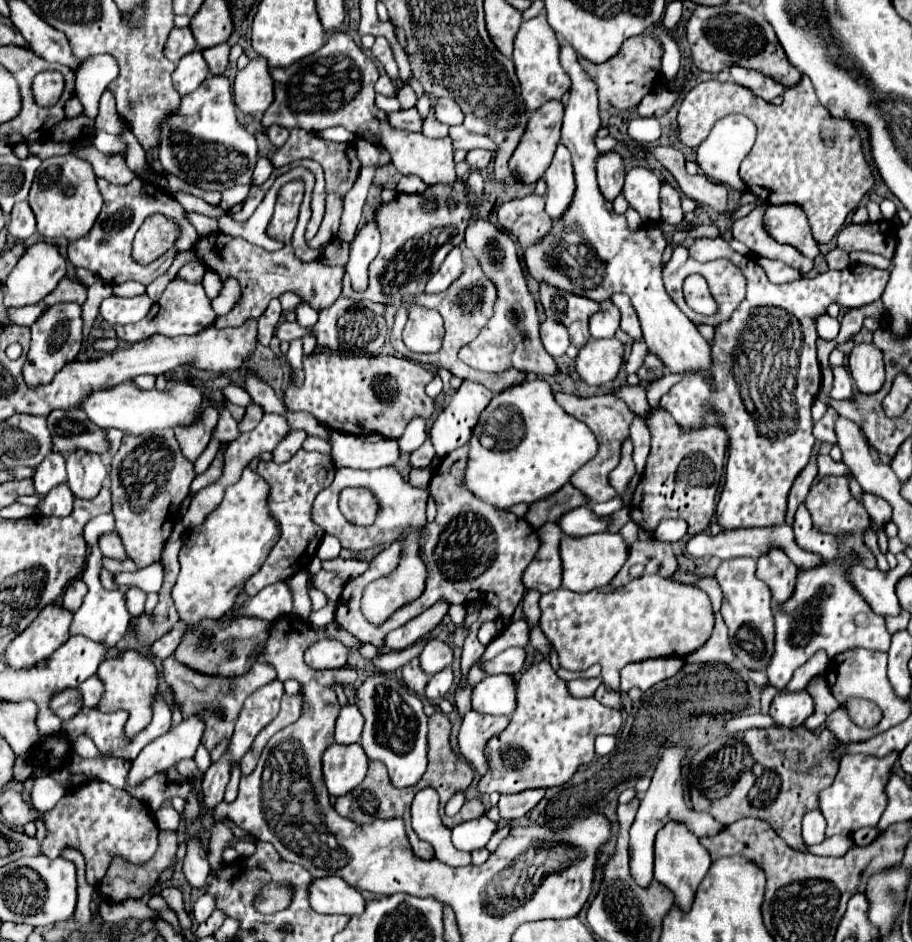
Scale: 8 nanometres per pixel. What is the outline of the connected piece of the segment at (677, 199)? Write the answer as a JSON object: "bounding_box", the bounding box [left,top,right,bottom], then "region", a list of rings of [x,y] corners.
{"bounding_box":[661,184,683,226],"region":[[[671,184],[661,186],[661,222],[671,226],[679,226],[683,222],[681,196]]]}

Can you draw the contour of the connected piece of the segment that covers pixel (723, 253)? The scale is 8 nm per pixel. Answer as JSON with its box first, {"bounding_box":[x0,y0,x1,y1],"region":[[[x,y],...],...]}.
{"bounding_box":[659,236,889,530],"region":[[[721,236],[695,240],[693,258],[697,262],[709,262],[717,258],[731,260],[737,268],[741,268],[747,280],[747,296],[731,314],[731,318],[715,328],[715,338],[711,342],[711,380],[697,372],[683,376],[683,380],[661,398],[659,408],[669,412],[681,428],[705,428],[705,416],[713,416],[717,424],[727,432],[729,460],[725,465],[725,486],[717,502],[717,522],[723,530],[747,526],[779,526],[785,522],[791,484],[809,462],[815,442],[811,432],[811,406],[821,390],[821,366],[815,346],[819,336],[815,330],[815,320],[827,312],[831,300],[837,300],[839,304],[850,304],[850,308],[859,308],[879,300],[889,280],[889,270],[879,270],[867,264],[849,264],[843,270],[829,270],[815,278],[773,284],[753,256],[733,252]]]}

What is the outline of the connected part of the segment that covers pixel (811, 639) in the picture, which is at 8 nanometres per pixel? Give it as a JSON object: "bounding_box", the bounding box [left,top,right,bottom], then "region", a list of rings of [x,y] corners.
{"bounding_box":[767,504,891,688],"region":[[[801,504],[795,512],[793,520],[795,542],[801,544],[807,552],[815,552],[821,556],[825,564],[811,570],[801,570],[795,582],[795,592],[787,602],[783,602],[775,612],[775,652],[767,666],[769,684],[777,688],[785,688],[791,680],[793,672],[803,666],[817,650],[825,650],[829,658],[849,650],[849,648],[871,648],[887,652],[891,644],[891,634],[885,628],[885,618],[871,612],[871,606],[851,588],[851,580],[843,576],[839,568],[839,560],[847,560],[847,564],[855,564],[855,556],[851,552],[839,552],[839,540],[843,536],[829,536],[819,532],[805,504]]]}

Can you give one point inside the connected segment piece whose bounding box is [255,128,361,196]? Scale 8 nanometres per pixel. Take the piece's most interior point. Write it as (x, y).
(340, 161)

